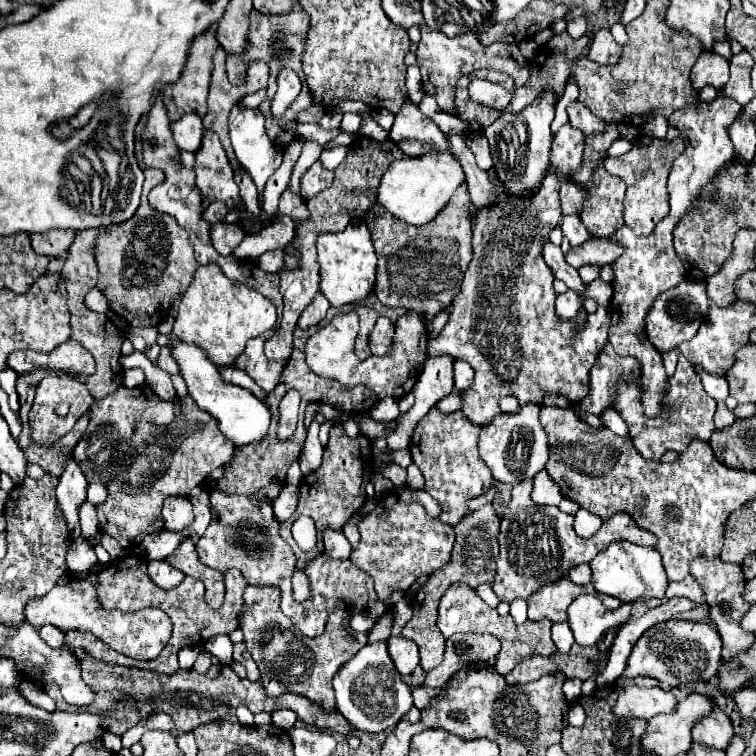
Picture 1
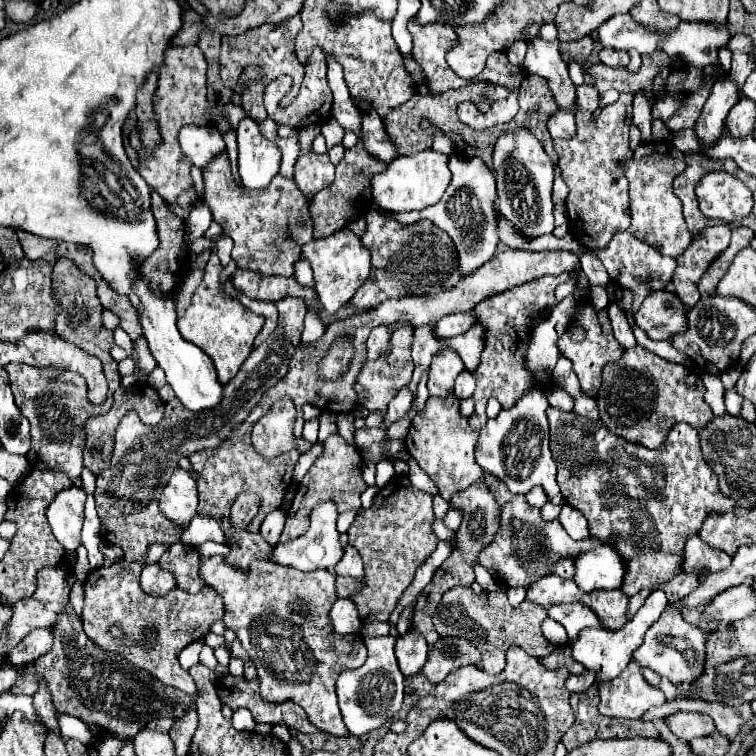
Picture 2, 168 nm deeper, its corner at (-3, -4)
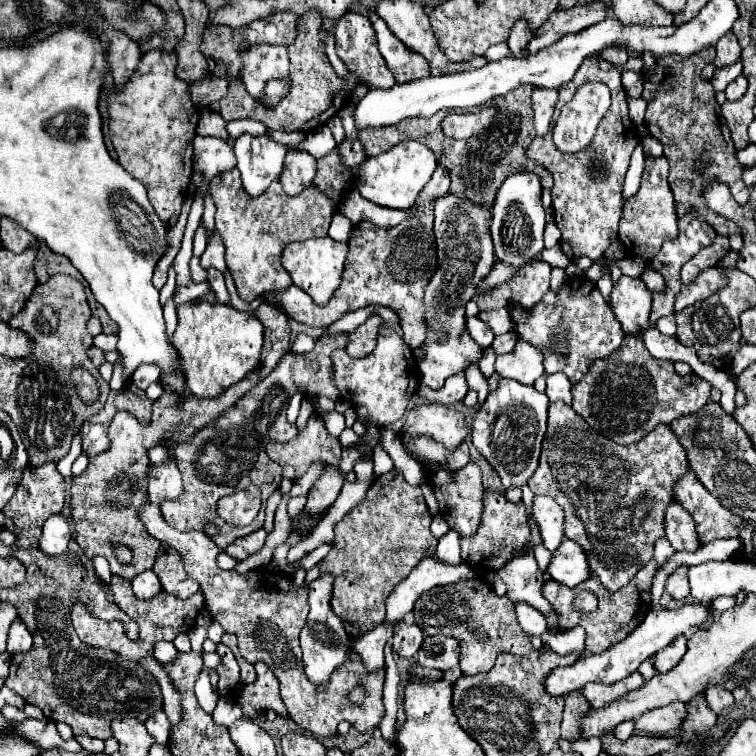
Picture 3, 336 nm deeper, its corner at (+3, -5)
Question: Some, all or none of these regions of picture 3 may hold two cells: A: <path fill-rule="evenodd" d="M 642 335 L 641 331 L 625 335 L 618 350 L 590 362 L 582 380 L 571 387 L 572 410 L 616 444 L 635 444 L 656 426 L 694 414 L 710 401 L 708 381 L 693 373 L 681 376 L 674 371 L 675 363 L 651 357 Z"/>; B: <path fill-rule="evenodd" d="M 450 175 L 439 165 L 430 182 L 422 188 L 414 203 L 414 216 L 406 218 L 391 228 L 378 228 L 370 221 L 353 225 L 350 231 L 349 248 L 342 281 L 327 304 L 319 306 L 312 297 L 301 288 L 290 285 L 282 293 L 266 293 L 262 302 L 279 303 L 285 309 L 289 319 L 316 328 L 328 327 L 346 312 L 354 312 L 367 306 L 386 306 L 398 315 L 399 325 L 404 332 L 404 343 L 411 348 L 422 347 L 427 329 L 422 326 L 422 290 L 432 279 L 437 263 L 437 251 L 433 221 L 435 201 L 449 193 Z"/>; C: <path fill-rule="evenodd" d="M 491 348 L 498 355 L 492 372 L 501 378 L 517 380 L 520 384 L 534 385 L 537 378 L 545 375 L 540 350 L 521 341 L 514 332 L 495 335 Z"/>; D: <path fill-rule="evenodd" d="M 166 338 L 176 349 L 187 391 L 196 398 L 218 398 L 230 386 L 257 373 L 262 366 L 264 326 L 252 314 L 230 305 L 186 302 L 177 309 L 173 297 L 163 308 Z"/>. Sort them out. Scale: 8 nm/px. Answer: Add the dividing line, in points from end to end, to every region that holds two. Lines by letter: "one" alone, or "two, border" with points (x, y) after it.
A: one
B: one
C: two, border (519, 339), (512, 352), (498, 355)
D: two, border (177, 309), (176, 325), (170, 341)

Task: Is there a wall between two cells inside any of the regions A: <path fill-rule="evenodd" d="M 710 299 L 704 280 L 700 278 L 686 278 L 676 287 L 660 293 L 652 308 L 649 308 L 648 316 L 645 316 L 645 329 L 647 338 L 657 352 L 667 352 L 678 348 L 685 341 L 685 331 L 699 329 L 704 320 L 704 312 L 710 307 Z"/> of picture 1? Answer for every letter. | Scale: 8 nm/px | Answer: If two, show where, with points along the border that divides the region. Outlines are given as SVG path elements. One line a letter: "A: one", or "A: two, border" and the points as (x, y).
A: one

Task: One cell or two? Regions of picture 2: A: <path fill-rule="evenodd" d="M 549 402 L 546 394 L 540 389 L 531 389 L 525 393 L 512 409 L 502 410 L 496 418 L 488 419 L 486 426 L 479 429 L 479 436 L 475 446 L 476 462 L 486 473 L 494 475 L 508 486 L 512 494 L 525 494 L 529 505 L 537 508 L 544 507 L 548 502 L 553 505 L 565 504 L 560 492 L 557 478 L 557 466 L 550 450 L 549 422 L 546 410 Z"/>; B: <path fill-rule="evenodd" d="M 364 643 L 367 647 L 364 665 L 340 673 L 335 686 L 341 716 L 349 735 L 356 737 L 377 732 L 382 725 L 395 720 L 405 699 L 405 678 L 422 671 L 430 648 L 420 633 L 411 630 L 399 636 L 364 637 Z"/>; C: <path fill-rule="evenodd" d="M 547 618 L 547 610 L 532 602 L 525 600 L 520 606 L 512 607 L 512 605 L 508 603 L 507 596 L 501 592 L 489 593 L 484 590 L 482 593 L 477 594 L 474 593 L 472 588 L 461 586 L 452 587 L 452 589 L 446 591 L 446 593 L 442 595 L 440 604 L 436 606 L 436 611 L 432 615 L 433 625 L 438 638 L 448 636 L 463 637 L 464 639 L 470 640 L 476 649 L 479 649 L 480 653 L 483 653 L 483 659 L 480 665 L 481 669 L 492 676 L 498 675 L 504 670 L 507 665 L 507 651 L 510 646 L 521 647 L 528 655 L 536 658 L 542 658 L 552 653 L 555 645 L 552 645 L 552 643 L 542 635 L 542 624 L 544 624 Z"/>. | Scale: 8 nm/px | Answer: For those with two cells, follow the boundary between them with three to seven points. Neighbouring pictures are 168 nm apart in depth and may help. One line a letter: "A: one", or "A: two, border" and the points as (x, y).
A: two, border (525, 494), (533, 487), (539, 485), (547, 494), (549, 501)
B: two, border (397, 636), (394, 654), (398, 668), (405, 677)
C: one

